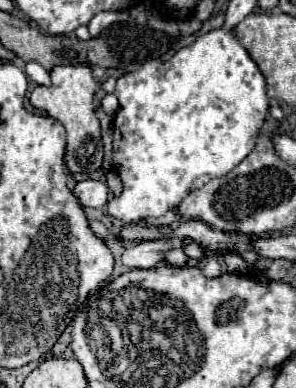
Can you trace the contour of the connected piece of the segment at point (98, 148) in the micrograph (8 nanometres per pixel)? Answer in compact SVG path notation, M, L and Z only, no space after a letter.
M60 65L50 71L52 85L36 87L30 95L30 103L38 113L46 113L60 121L66 129L66 169L70 173L94 173L102 167L102 141L100 123L94 113L94 93L98 83L92 79L88 65Z

